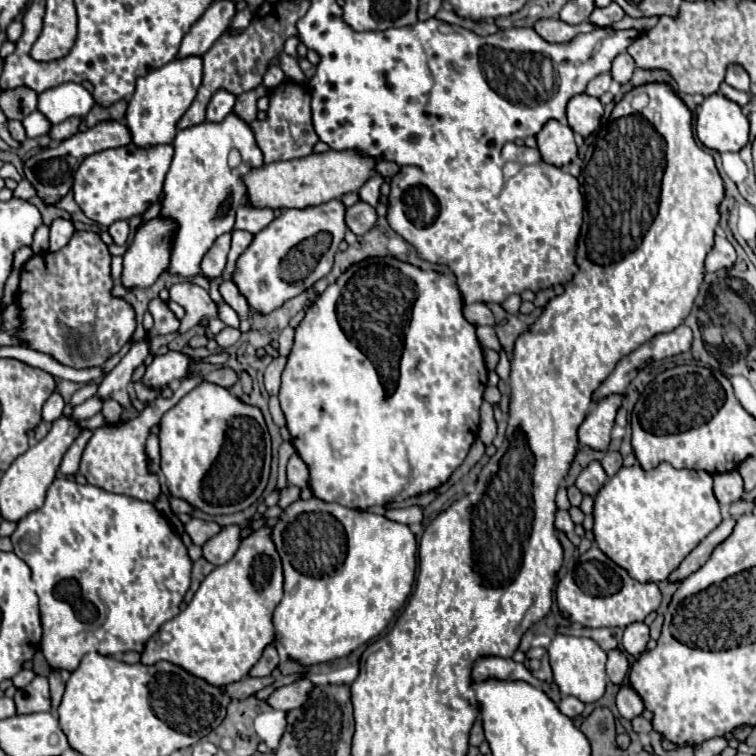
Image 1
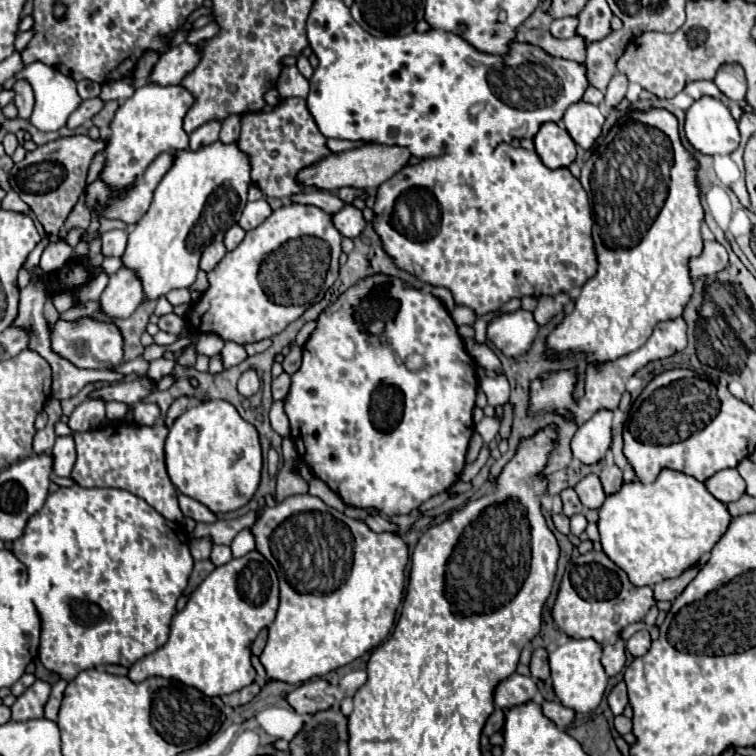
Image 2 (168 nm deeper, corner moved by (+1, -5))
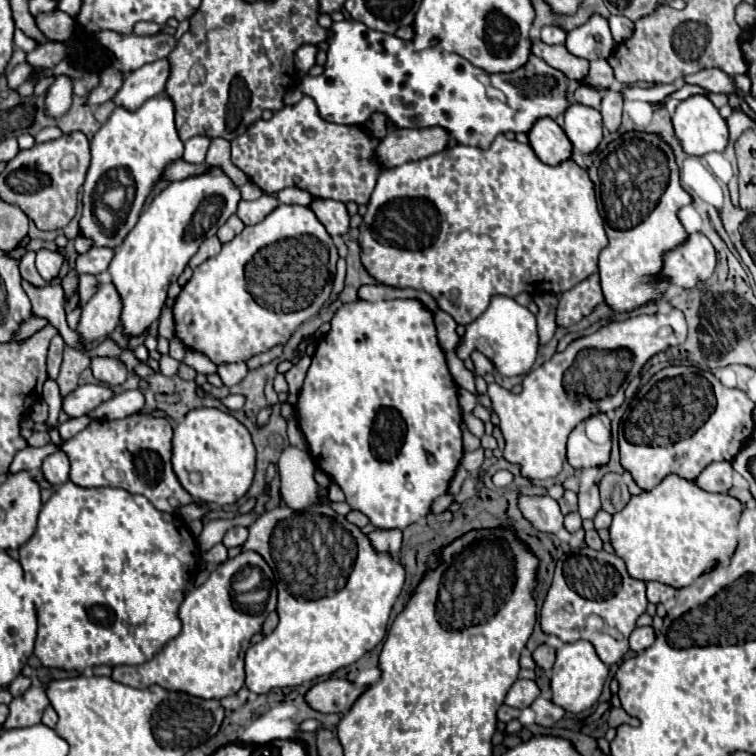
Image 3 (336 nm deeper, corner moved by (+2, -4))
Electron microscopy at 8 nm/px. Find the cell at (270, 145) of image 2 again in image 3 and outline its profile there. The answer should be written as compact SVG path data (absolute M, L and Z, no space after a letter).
M303 97L297 105L287 105L275 111L269 121L257 119L255 123L251 123L243 135L231 141L231 159L253 183L257 183L269 195L277 195L287 187L299 187L309 191L317 199L335 199L341 203L355 201L357 205L365 205L381 171L381 167L373 161L377 143L379 141L371 139L363 131L363 127L341 127L337 123L325 123L317 115L313 99Z

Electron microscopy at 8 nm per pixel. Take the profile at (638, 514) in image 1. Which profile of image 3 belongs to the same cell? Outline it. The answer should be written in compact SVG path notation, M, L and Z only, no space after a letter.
M667 475L655 489L633 495L629 503L613 515L609 525L611 545L615 553L625 561L627 571L639 581L659 581L675 589L691 585L703 571L711 569L717 561L727 561L737 549L737 523L743 505L731 495L707 493L693 481L679 475Z

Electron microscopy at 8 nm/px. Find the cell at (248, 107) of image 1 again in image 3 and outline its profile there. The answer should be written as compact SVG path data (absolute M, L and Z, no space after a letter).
M215 137L215 139L211 141L211 147L209 147L209 151L207 151L205 163L207 163L207 165L217 165L217 167L221 167L221 169L233 179L233 183L237 183L237 187L241 187L241 185L245 185L245 183L249 181L247 175L231 163L231 143L229 143L227 139Z

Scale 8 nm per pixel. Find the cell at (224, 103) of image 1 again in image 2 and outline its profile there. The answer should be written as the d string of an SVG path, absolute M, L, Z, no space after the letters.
M216 120L206 122L190 134L190 146L188 148L194 150L194 148L202 148L202 144L212 144L214 140L218 140L218 134L220 134L220 122L216 122Z

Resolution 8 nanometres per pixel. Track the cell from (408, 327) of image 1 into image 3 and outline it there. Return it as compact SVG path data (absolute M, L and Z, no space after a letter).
M357 299L355 303L341 305L331 319L329 333L317 341L315 353L311 357L311 365L307 369L303 387L301 387L297 403L295 403L295 411L297 411L299 427L307 439L309 453L311 453L311 457L315 455L317 467L333 483L337 483L341 487L351 509L365 513L377 529L403 529L411 523L417 523L419 519L423 519L429 513L431 501L447 493L449 483L455 477L455 471L463 459L463 441L461 441L463 415L461 415L461 407L459 407L459 387L449 373L445 353L439 345L433 313L417 299L393 299L393 301L375 301L375 303Z

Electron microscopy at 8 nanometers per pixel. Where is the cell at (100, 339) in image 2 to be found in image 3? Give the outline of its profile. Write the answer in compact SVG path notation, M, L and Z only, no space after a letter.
M93 357L91 371L97 381L107 385L121 385L127 379L127 369L117 357Z

